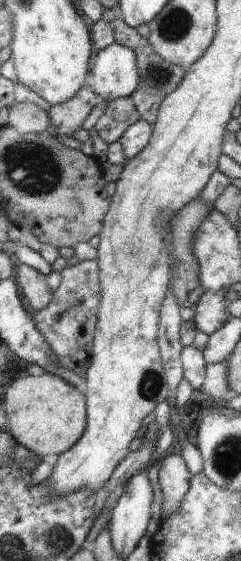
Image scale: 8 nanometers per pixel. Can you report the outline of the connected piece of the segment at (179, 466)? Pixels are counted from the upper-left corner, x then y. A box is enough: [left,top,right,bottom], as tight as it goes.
[157,453,191,520]

